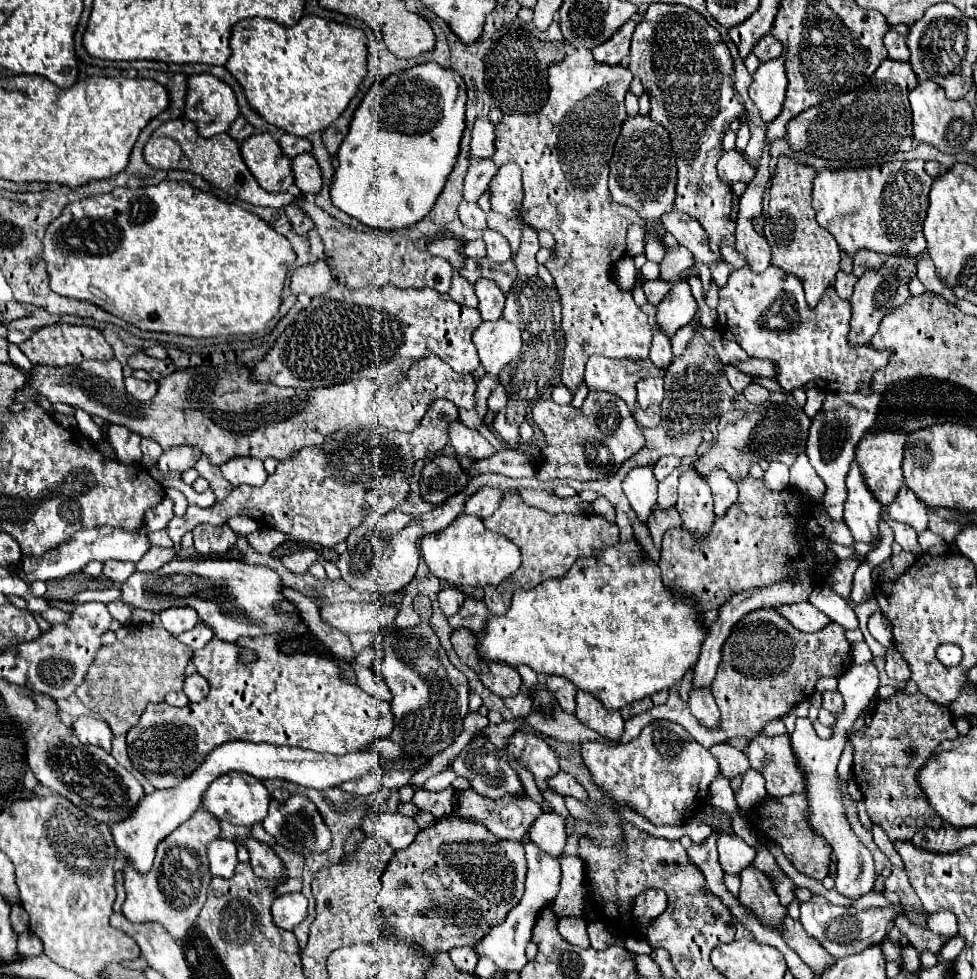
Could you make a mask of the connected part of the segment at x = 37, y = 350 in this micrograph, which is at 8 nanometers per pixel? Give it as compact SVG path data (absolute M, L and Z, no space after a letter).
M55 324L55 326L45 326L37 332L33 332L21 346L21 352L39 366L79 366L85 360L111 360L113 358L113 348L107 344L103 334L95 328L89 326L71 326L71 324Z

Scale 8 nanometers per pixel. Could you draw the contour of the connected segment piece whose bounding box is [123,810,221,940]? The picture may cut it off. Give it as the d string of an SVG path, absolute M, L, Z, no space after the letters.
M197 810L191 820L159 842L155 864L147 874L135 872L127 864L123 868L127 892L123 914L131 922L159 922L167 928L167 932L171 932L173 938L183 938L195 924L197 914L207 900L207 888L213 878L207 864L207 844L217 838L221 838L221 826L215 816Z

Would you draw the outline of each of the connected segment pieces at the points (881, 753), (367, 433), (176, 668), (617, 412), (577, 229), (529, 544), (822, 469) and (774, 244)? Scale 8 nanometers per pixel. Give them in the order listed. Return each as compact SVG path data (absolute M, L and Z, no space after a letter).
M899 690L887 700L879 700L873 716L851 736L855 744L853 772L861 786L869 818L879 824L891 840L911 840L915 828L941 828L943 820L931 812L931 804L923 800L923 788L915 780L915 772L927 764L931 752L943 740L955 740L959 734L955 730L953 716L947 706L939 706L921 692L909 696Z
M435 400L413 432L385 430L339 430L321 448L301 448L289 460L281 460L277 472L259 488L237 486L221 506L207 510L189 506L187 514L173 518L169 536L179 546L185 532L197 524L223 524L231 516L249 516L261 526L271 526L291 534L297 542L313 542L325 548L347 540L347 536L369 514L387 514L407 496L407 476L419 458L439 452L447 444L447 426L455 422L459 410L449 400Z
M143 624L129 628L129 634L111 646L103 646L87 670L83 684L75 690L77 698L97 712L111 728L113 736L127 734L141 718L149 702L163 702L167 692L183 688L185 668L193 652L179 644L167 630Z
M591 392L577 410L571 406L557 406L551 400L537 402L531 408L531 414L547 438L547 448L543 450L545 464L537 472L539 480L573 478L579 482L589 482L613 476L623 462L645 444L643 430L635 424L627 404L605 392Z
M579 48L571 56L565 56L561 62L549 66L549 96L547 104L537 114L503 114L503 122L497 124L495 154L491 160L501 166L507 162L519 164L523 170L523 188L525 198L521 206L521 218L525 224L547 230L555 236L559 256L553 262L547 262L555 286L561 296L563 306L563 332L565 332L565 358L561 384L577 394L583 382L583 368L591 354L601 354L607 358L633 358L645 360L651 348L651 326L647 316L635 304L633 294L621 290L609 278L609 266L615 264L625 254L625 234L631 224L643 226L639 214L631 208L615 204L607 190L609 160L613 156L613 146L619 138L619 128L623 126L625 114L625 94L633 80L633 74L621 66L599 64L593 60L589 48Z
M515 490L505 492L499 510L485 518L483 524L497 532L507 536L515 546L521 550L521 566L511 574L507 580L503 580L497 586L485 586L485 602L491 610L491 614L503 614L507 612L507 606L511 604L511 596L521 590L531 590L539 586L543 580L563 578L567 570L573 566L573 562L579 556L591 556L593 550L603 550L607 546L613 546L619 542L619 530L615 524L607 522L599 514L549 514L539 508L527 506Z
M875 388L871 390L869 396L855 392L855 394L845 394L845 392L831 392L827 394L823 408L817 412L817 416L811 422L809 428L809 440L807 440L807 450L805 454L809 456L811 466L815 472L821 476L821 480L827 486L825 492L825 508L827 514L833 516L835 522L845 522L843 520L843 504L847 498L847 488L845 488L845 476L849 472L849 464L855 460L855 448L863 434L873 426L877 418L877 410L881 404L881 392Z
M781 156L771 178L771 202L765 216L765 238L773 250L773 266L795 274L803 280L805 300L813 308L827 286L835 284L835 274L839 270L839 246L837 240L817 224L815 210L811 206L811 188L817 170L813 166L801 164L795 158Z

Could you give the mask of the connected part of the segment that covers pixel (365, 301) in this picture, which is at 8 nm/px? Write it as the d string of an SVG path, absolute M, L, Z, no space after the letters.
M337 284L327 294L315 296L311 304L297 314L297 318L273 344L269 354L255 366L253 380L305 390L317 386L333 386L359 378L373 378L377 382L395 384L403 380L403 374L413 362L429 354L437 354L455 372L473 372L479 366L479 356L473 346L471 334L479 324L479 310L461 306L453 302L449 294L439 294L431 288L403 290L395 286L383 286L367 290L349 290L347 286Z

